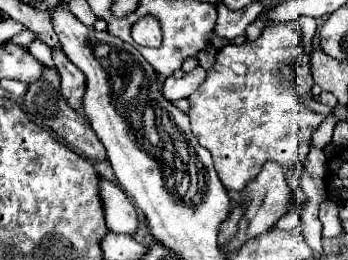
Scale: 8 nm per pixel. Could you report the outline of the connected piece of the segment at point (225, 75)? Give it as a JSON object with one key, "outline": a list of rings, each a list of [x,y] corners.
{"outline":[[[298,22],[266,26],[254,42],[224,46],[198,92],[188,96],[190,108],[186,114],[192,134],[200,146],[210,150],[216,172],[228,190],[244,190],[266,160],[274,160],[286,168],[304,164],[312,134],[322,122],[320,114],[308,112],[298,100],[298,94],[308,96],[314,86],[306,58],[296,68],[294,86],[282,86],[278,78],[278,68],[284,62],[302,58],[302,54],[302,28]]]}

